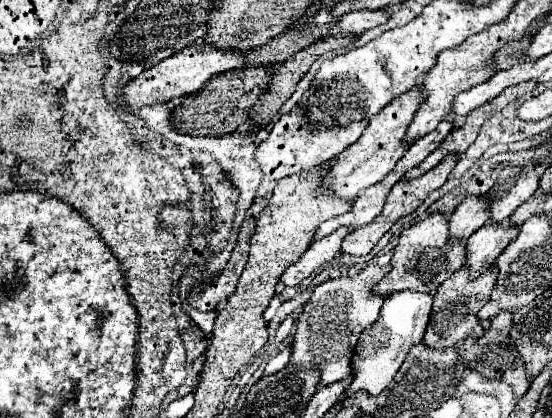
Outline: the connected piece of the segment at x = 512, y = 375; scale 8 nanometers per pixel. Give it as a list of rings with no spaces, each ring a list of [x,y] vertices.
[[[515,360],[515,362],[503,372],[501,382],[509,384],[509,386],[513,388],[513,396],[515,396],[515,398],[521,398],[521,396],[527,392],[529,384],[531,384],[531,380],[527,380],[527,376],[525,376],[525,368],[523,368],[523,362],[521,362],[521,360]]]

